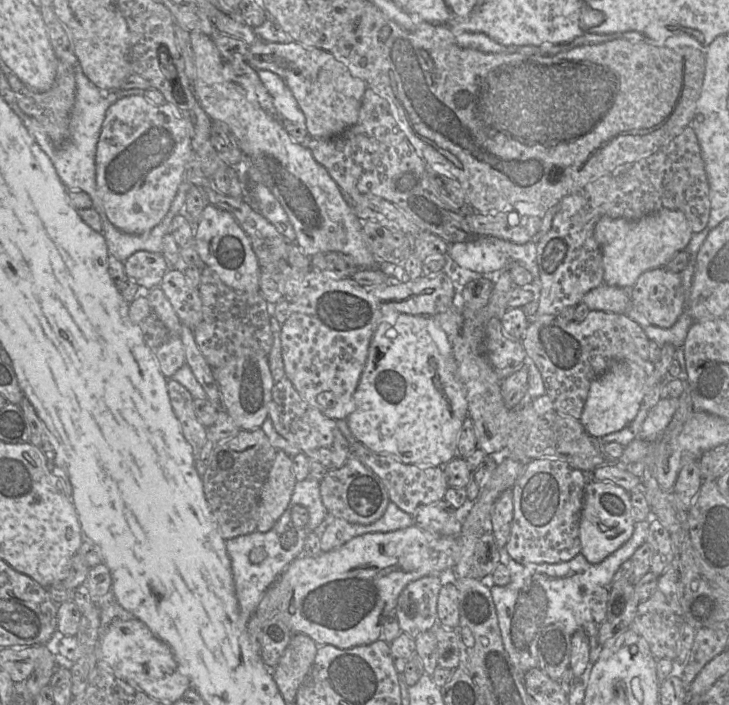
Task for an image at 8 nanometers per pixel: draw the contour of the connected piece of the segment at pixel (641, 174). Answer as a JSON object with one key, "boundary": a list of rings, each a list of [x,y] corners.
{"boundary":[[[691,126],[686,127],[680,135],[655,153],[638,159],[631,166],[621,170],[618,175],[602,176],[561,199],[550,230],[544,236],[537,237],[536,256],[539,269],[535,290],[538,299],[537,315],[559,315],[563,309],[575,307],[587,292],[603,283],[602,253],[594,238],[594,227],[602,216],[636,220],[664,208],[682,211],[693,233],[701,232],[709,220],[709,183],[700,145]]]}

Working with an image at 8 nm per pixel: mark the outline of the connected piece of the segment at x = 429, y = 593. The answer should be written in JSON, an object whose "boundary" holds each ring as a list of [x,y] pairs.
{"boundary":[[[445,574],[429,575],[410,582],[400,593],[395,613],[400,630],[411,638],[438,624],[437,602]]]}

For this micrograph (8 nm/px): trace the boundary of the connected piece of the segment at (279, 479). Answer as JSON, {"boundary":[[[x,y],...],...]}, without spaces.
{"boundary":[[[277,450],[261,490],[256,531],[267,532],[275,525],[288,506],[295,484],[292,458],[283,450]]]}

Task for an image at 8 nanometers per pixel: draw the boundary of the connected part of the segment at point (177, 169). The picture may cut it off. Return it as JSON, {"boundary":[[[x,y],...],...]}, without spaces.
{"boundary":[[[143,95],[120,98],[109,106],[97,145],[96,190],[105,215],[118,230],[130,235],[149,232],[168,213],[192,152],[187,125],[178,110],[169,103],[155,105]]]}

